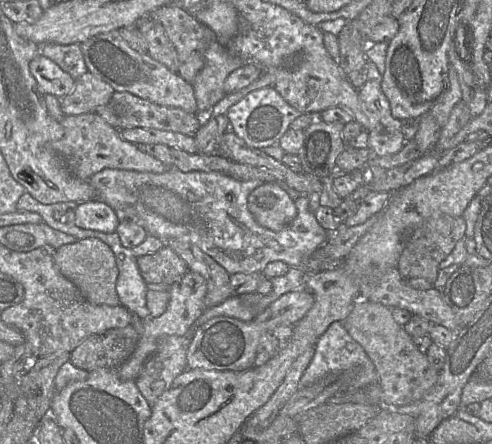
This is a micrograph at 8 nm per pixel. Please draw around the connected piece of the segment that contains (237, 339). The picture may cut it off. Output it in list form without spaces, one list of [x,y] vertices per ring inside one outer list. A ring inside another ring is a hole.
[[[300,288],[279,297],[251,321],[240,321],[226,316],[209,319],[192,331],[191,343],[186,354],[187,368],[234,372],[254,368],[262,336],[279,326],[294,326],[305,316],[313,303],[313,295],[305,288]]]

